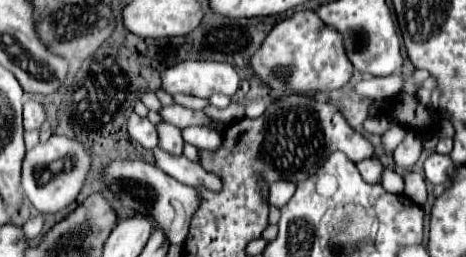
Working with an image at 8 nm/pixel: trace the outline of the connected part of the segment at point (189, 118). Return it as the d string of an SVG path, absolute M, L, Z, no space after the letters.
M170 104L170 106L162 106L160 108L160 116L170 122L170 124L176 124L178 128L186 128L186 126L210 126L210 128L216 128L216 124L204 114L204 112L194 112L194 110L188 110L180 104Z

